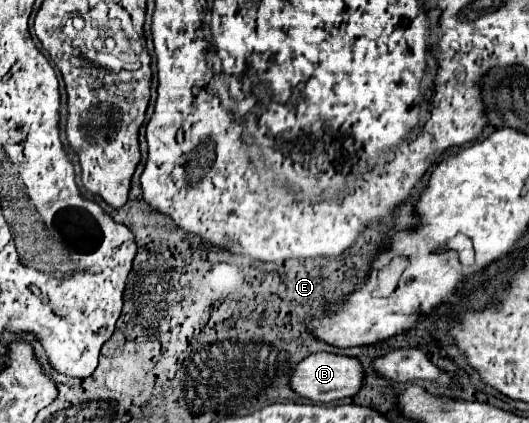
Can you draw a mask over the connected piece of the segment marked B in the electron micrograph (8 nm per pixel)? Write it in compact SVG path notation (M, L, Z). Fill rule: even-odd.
M316 352L310 354L296 366L290 386L304 398L310 398L314 402L334 402L342 400L346 396L356 396L364 382L364 366L354 356L334 354L334 352Z

